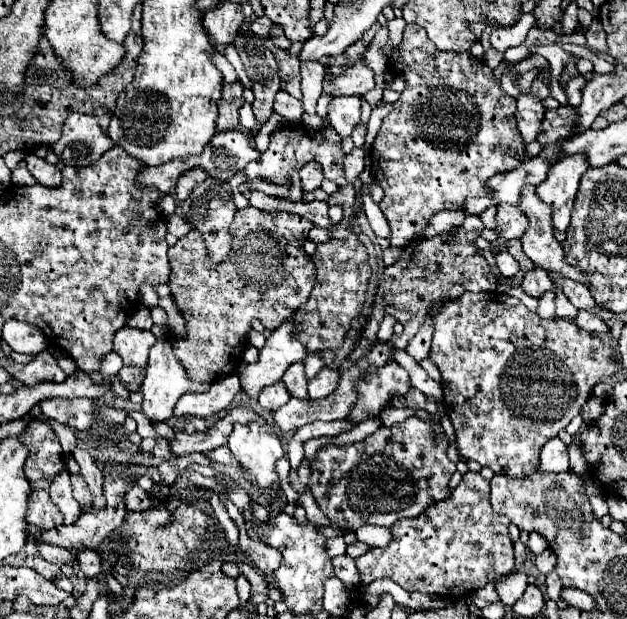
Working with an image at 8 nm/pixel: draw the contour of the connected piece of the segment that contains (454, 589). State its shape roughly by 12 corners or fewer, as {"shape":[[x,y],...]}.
{"shape":[[464,474],[448,500],[390,528],[356,558],[444,600],[514,568],[510,520],[488,480]]}

